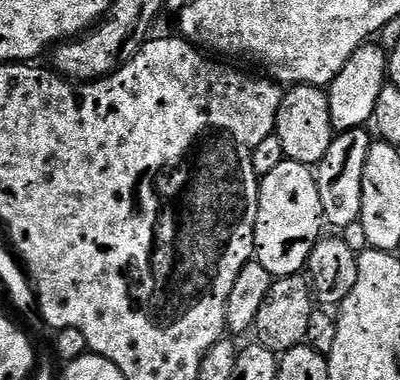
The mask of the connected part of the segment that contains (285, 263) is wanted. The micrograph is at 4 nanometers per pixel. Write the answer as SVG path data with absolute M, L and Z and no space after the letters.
M281 160L266 178L264 175L260 179L259 189L261 195L253 241L255 261L263 264L263 268L267 268L274 279L300 275L306 269L312 250L323 234L317 175L303 164Z

